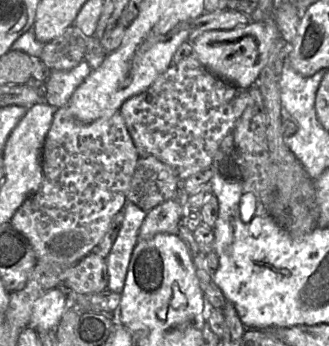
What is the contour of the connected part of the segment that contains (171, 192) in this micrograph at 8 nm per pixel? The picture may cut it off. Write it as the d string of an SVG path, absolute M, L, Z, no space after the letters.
M140 156L127 195L128 202L148 212L176 198L180 181L176 171L155 156Z

